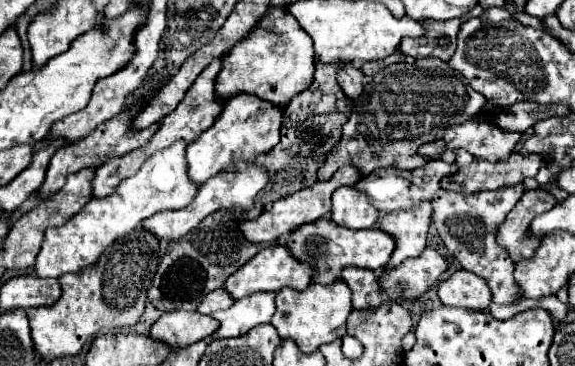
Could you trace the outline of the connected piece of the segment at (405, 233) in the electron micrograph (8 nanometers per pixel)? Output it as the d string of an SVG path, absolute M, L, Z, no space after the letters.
M431 203L419 205L411 211L387 213L381 219L379 229L395 239L395 251L389 263L383 267L383 273L393 271L403 259L419 257L427 247L427 231L431 223Z

